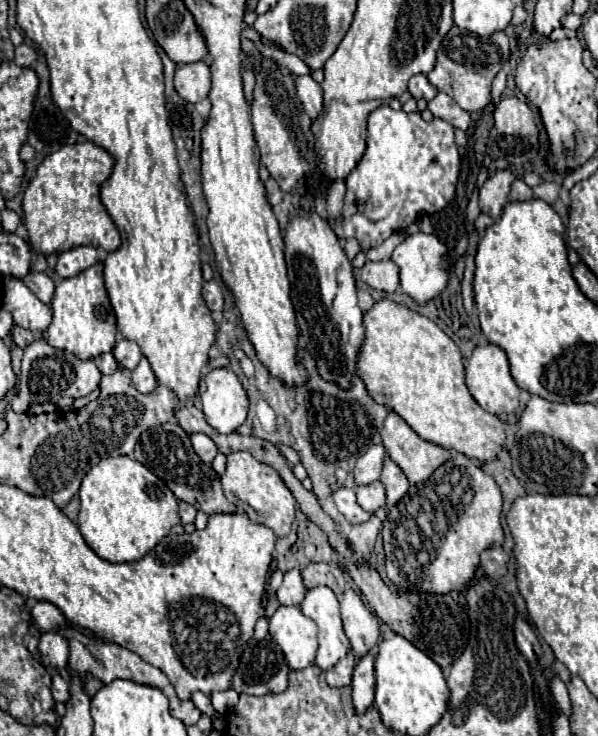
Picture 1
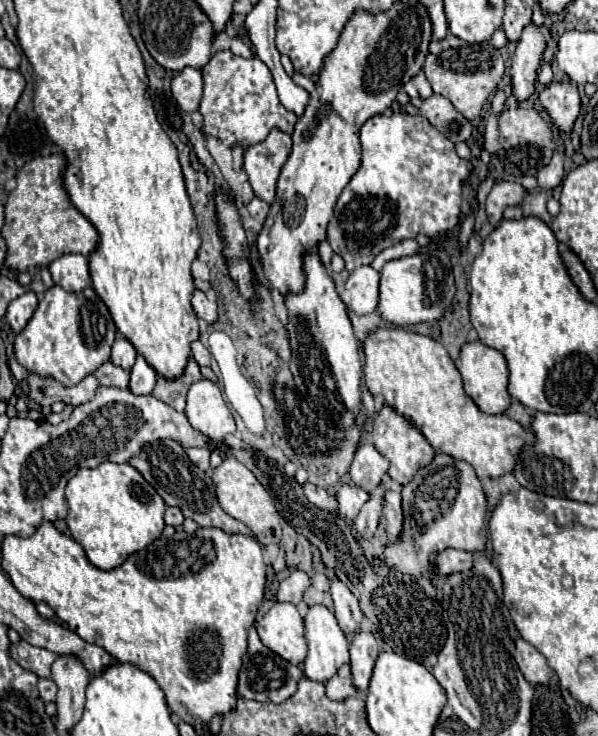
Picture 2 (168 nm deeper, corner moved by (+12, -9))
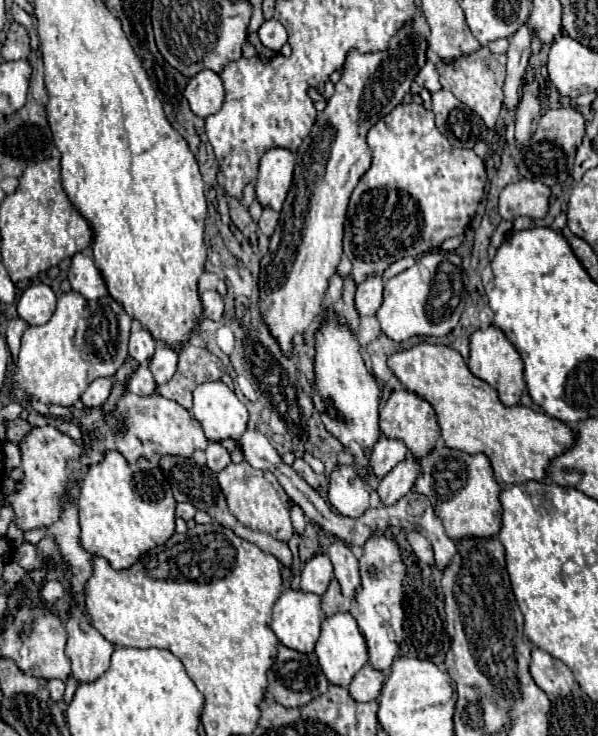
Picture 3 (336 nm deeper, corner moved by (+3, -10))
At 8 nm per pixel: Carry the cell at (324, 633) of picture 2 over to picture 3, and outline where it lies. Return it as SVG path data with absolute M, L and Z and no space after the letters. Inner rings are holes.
M339 612L323 620L321 624L321 636L315 646L315 654L319 658L321 670L325 672L327 680L337 686L347 686L351 678L367 664L367 646L365 638L357 628L355 618L349 612Z

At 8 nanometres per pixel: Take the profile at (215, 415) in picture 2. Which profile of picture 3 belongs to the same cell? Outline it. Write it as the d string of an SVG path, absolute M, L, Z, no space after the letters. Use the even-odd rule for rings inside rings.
M205 382L199 384L193 392L193 418L203 426L203 432L209 440L221 438L237 438L247 428L247 408L239 402L233 390L229 390L223 382Z

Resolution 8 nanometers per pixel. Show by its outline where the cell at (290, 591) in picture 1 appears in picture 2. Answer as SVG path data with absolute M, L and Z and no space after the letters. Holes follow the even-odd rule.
M296 569L280 583L276 597L278 597L278 601L288 601L288 603L298 605L308 587L310 587L310 575L302 569Z

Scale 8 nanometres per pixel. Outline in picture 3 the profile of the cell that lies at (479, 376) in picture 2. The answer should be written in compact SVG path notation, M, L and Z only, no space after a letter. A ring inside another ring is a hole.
M489 326L487 330L477 330L471 336L471 358L469 358L469 370L473 376L481 378L489 386L493 386L499 394L501 404L505 406L517 406L521 394L525 392L525 380L523 380L523 362L515 350L515 346L507 340L507 336L497 330L495 326Z

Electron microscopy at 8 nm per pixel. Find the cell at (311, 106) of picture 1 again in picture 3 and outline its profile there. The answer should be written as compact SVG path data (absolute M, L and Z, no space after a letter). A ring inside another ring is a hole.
M275 18L265 20L265 22L261 24L261 28L259 28L257 34L259 34L263 46L269 48L269 50L273 50L273 52L277 52L277 54L279 54L281 48L287 44L287 32L285 32L283 24L281 24L279 20L275 20Z

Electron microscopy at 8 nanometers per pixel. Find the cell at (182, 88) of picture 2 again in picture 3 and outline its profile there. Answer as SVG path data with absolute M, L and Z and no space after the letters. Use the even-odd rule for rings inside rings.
M201 70L189 80L185 88L185 98L189 100L191 110L199 118L207 118L219 112L223 106L223 94L225 92L223 92L221 78L213 70Z

